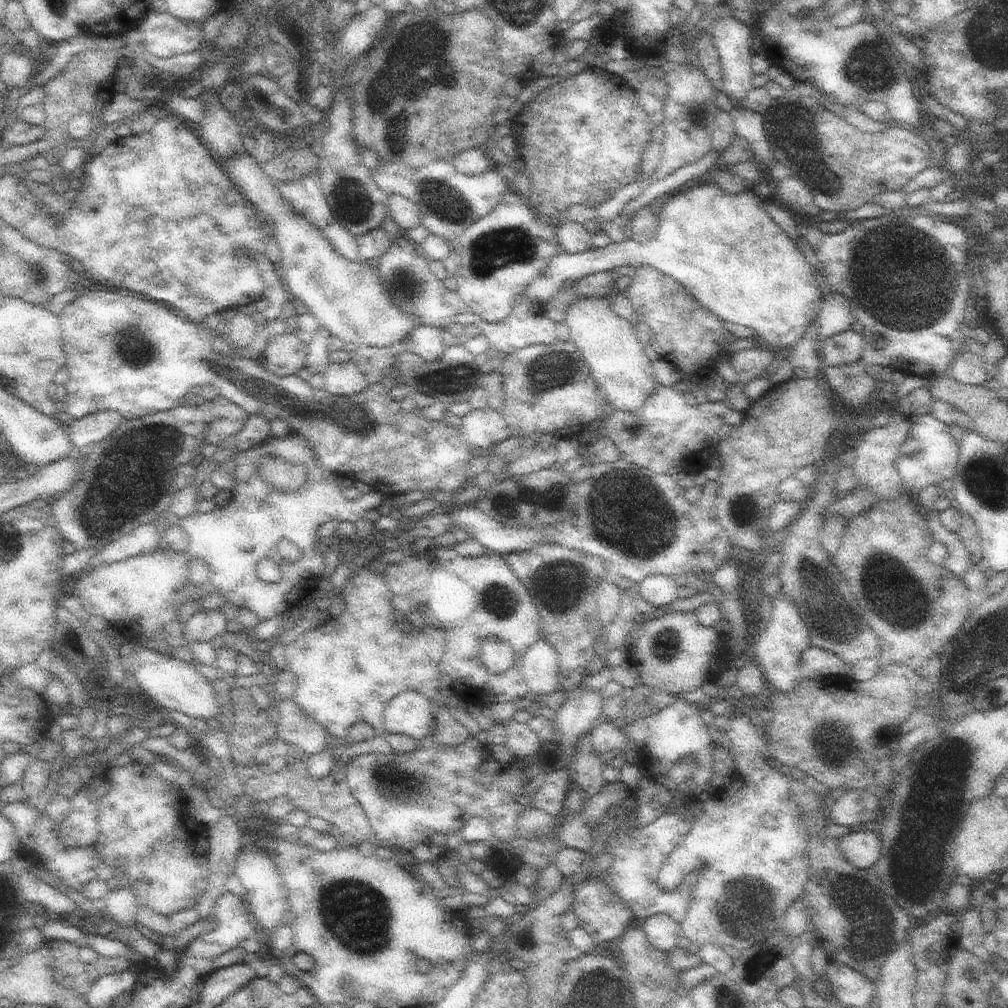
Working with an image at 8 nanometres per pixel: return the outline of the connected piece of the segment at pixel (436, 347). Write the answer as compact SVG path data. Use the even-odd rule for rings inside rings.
M420 324L407 336L407 342L402 344L401 349L413 352L428 362L434 362L446 347L442 334L443 331L439 328Z

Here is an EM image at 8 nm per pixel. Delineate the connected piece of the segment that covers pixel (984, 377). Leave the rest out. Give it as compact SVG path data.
M967 348L956 355L949 374L958 382L967 385L984 386L991 379L986 365L982 362L982 357L970 352Z

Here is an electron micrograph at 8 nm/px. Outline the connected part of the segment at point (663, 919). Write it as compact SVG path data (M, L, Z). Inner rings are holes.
M657 914L647 918L643 924L649 941L658 950L669 953L678 945L684 935L681 924L668 915Z

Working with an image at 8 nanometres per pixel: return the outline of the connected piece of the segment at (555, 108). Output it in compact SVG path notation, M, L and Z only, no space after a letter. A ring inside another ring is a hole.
M590 67L581 70L578 74L568 77L557 84L541 90L534 100L531 100L522 108L520 114L518 114L518 118L514 118L511 123L513 126L513 133L511 136L515 138L518 156L522 158L522 161L526 164L526 175L531 180L530 192L524 198L538 216L542 214L542 216L549 217L550 220L556 224L564 220L564 216L569 206L579 204L592 208L599 207L601 204L608 202L623 186L633 183L636 178L639 178L642 157L649 145L649 140L651 139L654 128L649 114L642 108L642 105L639 105L636 91L628 86L628 83L623 76L611 73L605 68L596 69Z

